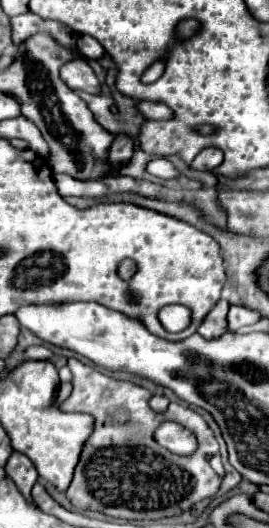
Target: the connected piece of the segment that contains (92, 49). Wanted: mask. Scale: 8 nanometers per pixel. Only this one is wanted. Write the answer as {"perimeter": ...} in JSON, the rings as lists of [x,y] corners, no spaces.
{"perimeter":[[[79,36],[77,48],[79,48],[79,52],[81,52],[85,58],[101,58],[103,52],[105,52],[103,46],[101,46],[95,38],[91,38],[91,36]]]}

